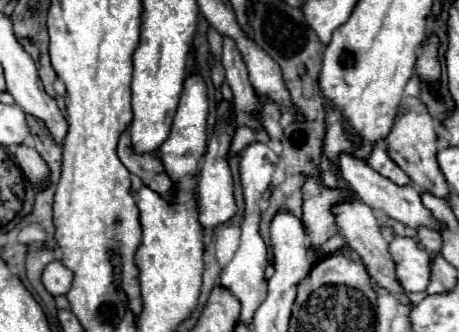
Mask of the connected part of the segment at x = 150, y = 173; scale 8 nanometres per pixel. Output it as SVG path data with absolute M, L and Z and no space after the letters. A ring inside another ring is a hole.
M124 131L120 135L116 155L122 161L122 165L132 175L136 175L146 187L150 187L154 193L158 193L168 203L174 201L174 181L164 171L160 157L156 157L156 155L154 157L152 155L134 155L130 149L130 133L128 131Z

